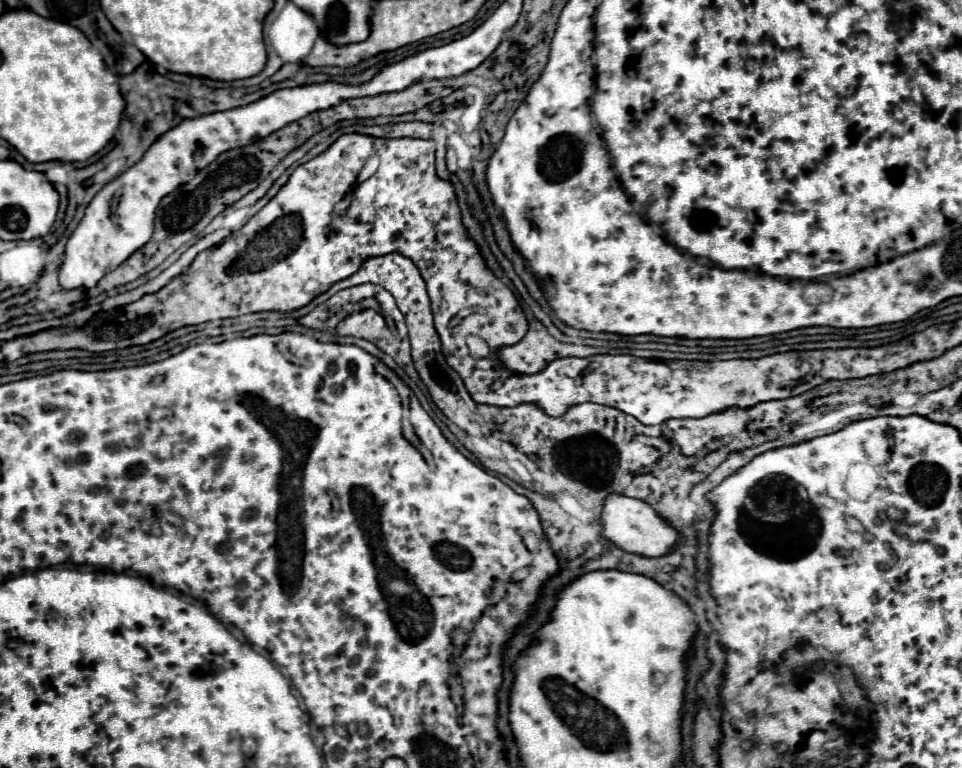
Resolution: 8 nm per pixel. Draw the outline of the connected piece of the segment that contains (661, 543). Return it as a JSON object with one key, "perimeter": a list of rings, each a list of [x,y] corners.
{"perimeter":[[[612,493],[604,499],[600,525],[602,525],[604,539],[614,543],[622,551],[644,555],[644,557],[666,555],[674,549],[678,541],[678,533],[674,531],[674,527],[670,527],[664,519],[660,519],[658,513],[648,503],[626,497],[626,495],[618,495],[618,493]]]}

